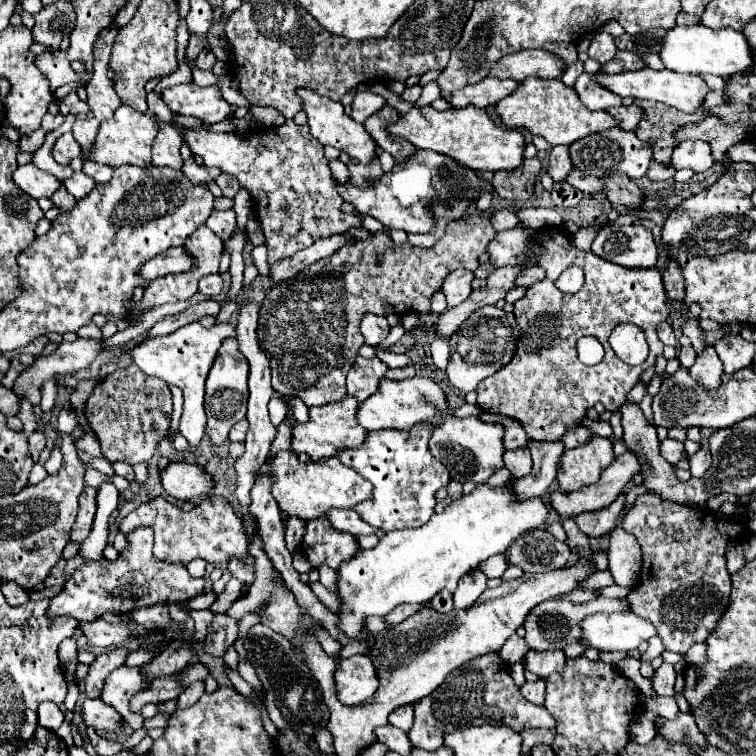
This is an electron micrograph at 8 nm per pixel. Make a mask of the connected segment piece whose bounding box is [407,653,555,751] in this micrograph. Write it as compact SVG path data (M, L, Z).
M483 655L483 659L475 659L465 663L463 667L451 671L447 679L427 697L413 705L415 721L409 729L407 737L417 749L435 751L443 747L443 735L447 731L463 729L465 725L507 725L513 731L523 729L555 729L555 719L547 713L545 707L537 707L527 703L523 695L519 695L519 687L513 683L507 665L499 667L499 655Z

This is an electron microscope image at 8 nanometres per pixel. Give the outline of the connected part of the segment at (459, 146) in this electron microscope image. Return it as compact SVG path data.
M431 105L413 107L389 127L389 133L413 143L419 149L429 149L447 155L459 165L469 167L473 171L513 171L515 167L519 167L519 161L523 161L525 149L525 137L521 131L511 131L503 125L493 123L485 109L477 109L473 105L465 109L447 111L437 111Z

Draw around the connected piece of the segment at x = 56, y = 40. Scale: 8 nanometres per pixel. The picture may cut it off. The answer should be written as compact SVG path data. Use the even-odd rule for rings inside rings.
M55 1L55 3L43 7L33 17L35 17L35 27L33 27L35 43L47 45L49 51L57 51L63 35L73 31L75 11L73 11L71 3Z

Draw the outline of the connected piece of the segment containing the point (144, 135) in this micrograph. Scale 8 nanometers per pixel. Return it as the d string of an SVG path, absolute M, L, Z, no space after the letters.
M121 105L115 115L109 121L103 121L99 127L99 135L95 137L95 143L91 151L81 151L83 159L109 165L109 167L121 167L121 165L137 165L137 167L149 167L151 165L151 143L157 135L159 127L157 121L151 115L143 115L135 111L133 107Z

